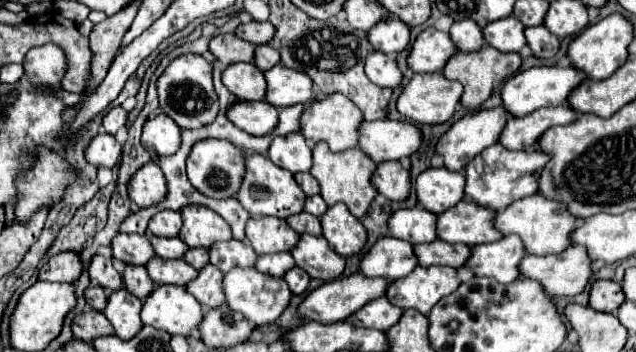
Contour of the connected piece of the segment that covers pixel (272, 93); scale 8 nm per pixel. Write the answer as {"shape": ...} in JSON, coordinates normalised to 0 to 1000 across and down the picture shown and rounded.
{"shape":[[[436,182],[426,199],[417,199],[420,227],[420,273],[417,284],[432,307],[458,301],[458,295],[483,295],[495,273],[489,261],[489,222],[476,205],[454,199],[445,182]]]}

